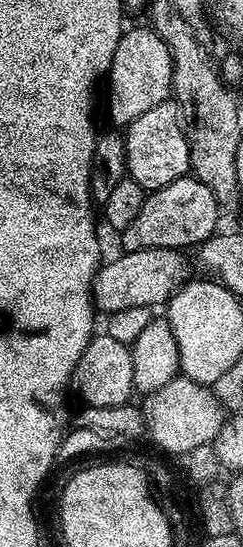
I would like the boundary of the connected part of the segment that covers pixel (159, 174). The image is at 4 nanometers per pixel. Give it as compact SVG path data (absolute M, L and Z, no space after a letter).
M168 100L157 104L157 108L149 108L145 116L137 116L131 125L126 127L127 140L127 173L145 192L159 190L178 178L186 178L189 174L189 144L183 134L181 115L178 105Z

